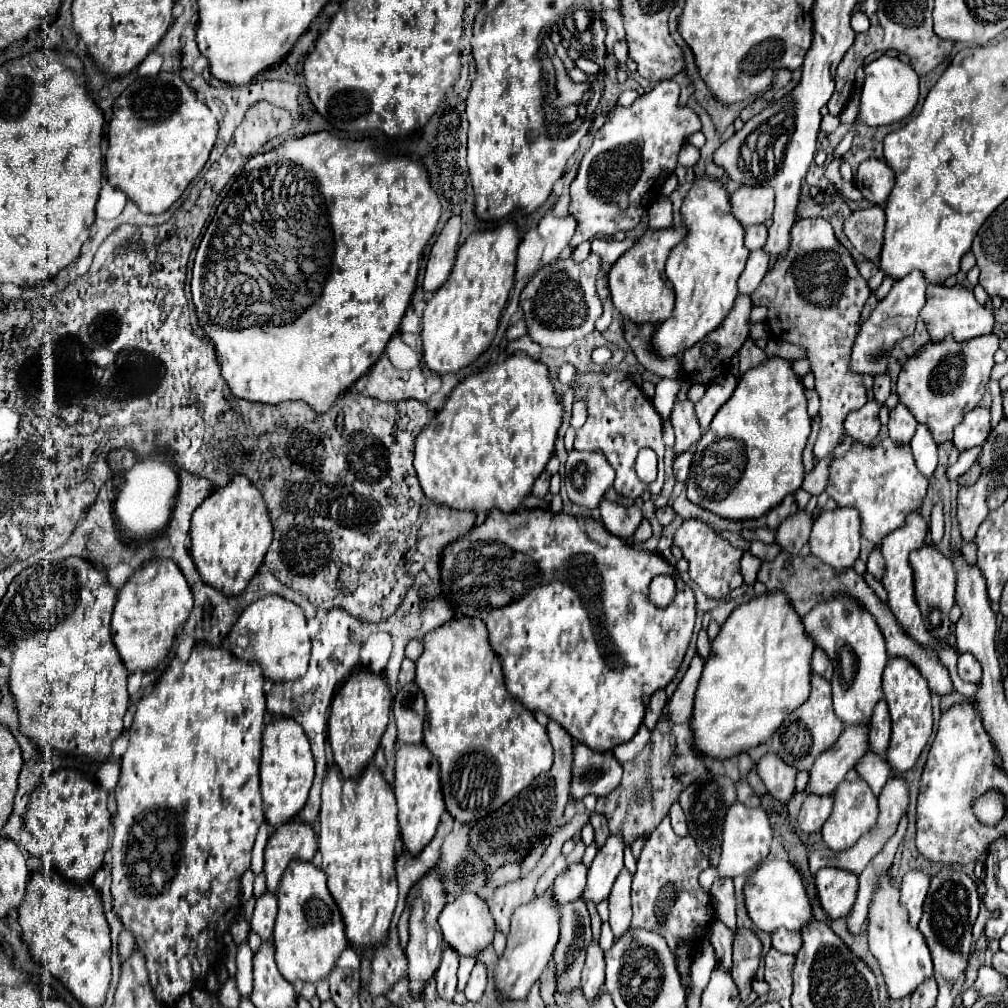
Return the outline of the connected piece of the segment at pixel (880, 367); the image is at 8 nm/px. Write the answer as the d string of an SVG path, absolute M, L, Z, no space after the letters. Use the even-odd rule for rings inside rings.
M911 271L903 279L895 281L889 295L873 309L871 317L861 325L851 357L851 369L855 369L855 373L875 375L887 371L887 359L893 345L915 331L915 319L919 317L919 311L925 305L925 289L927 289L927 281L921 271Z

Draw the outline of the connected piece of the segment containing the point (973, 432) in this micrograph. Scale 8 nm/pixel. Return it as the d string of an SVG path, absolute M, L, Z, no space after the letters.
M973 407L963 421L955 427L953 445L963 451L971 447L979 447L991 431L991 409L989 407Z

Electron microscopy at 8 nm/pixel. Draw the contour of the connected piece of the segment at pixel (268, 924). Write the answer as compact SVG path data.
M265 891L255 903L255 911L251 917L251 929L257 931L263 941L269 941L273 935L275 919L277 919L277 897Z

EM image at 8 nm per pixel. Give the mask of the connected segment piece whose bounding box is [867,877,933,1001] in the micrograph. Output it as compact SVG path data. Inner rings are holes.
M883 877L879 883L877 893L873 895L873 901L869 905L869 949L877 957L889 997L895 1001L901 1001L905 995L913 993L913 989L923 983L925 979L933 977L933 963L931 953L923 941L923 935L917 929L911 929L907 925L907 915L903 913L903 907L899 905L899 889L891 885L889 877Z

